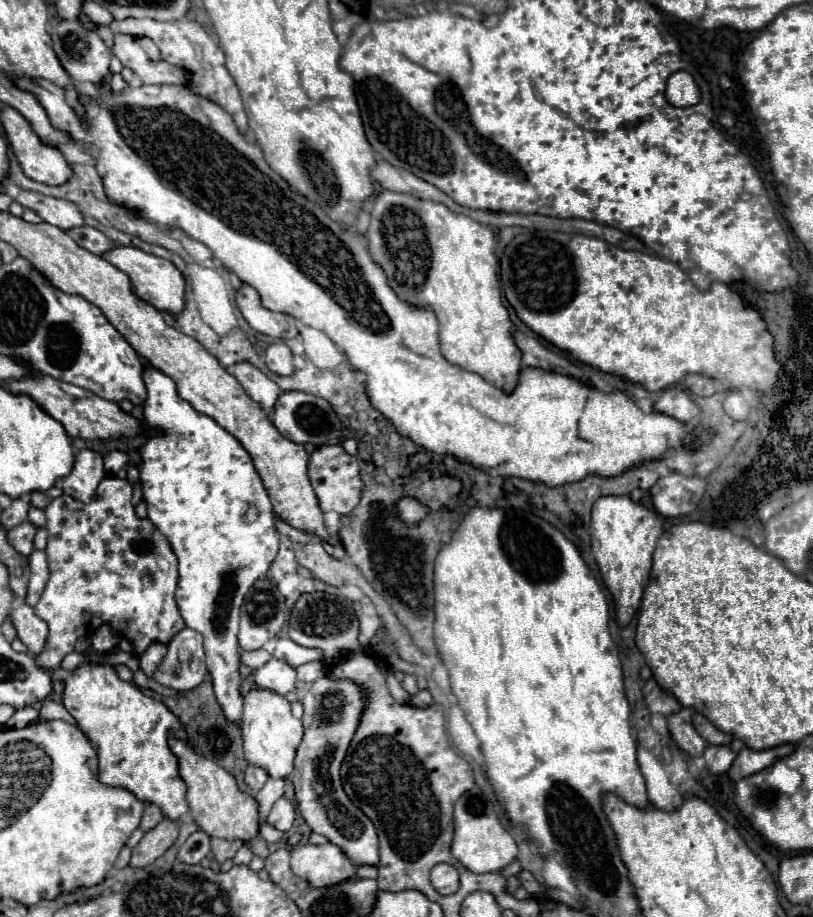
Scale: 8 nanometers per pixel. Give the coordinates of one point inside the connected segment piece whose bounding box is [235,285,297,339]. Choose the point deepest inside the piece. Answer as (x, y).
(280, 325)

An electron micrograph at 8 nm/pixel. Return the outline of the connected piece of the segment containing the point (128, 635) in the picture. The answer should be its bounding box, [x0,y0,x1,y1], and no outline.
[33,475,185,671]

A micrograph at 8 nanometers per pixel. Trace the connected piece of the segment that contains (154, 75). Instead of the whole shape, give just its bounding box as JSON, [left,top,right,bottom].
[111,35,189,85]

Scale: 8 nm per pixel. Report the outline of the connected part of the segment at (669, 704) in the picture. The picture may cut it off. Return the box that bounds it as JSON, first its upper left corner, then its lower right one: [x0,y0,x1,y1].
[643,679,681,717]

